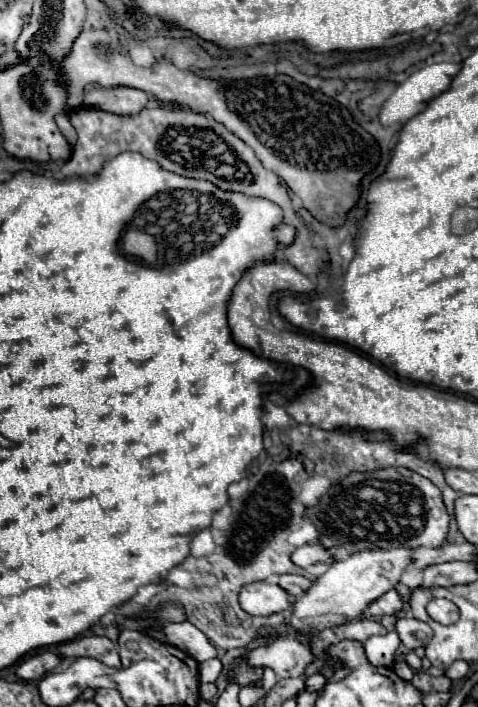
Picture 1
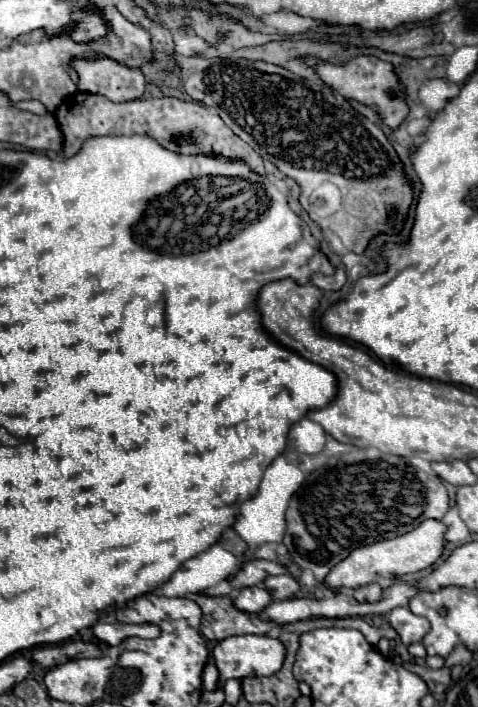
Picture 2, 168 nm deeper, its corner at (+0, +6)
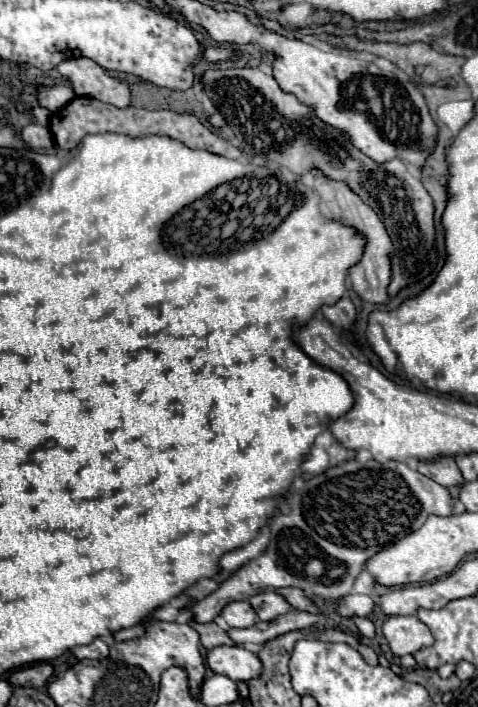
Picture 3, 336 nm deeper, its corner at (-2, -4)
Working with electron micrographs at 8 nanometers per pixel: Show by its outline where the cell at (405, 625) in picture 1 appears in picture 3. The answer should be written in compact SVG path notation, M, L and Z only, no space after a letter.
M390 616L382 630L396 656L416 654L434 642L428 626L418 616Z

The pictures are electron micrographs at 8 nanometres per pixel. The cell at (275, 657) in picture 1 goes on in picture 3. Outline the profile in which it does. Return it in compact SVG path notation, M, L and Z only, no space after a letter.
M218 646L208 650L206 666L214 674L224 674L234 682L252 680L262 672L262 662L258 660L258 656L244 650L242 646Z

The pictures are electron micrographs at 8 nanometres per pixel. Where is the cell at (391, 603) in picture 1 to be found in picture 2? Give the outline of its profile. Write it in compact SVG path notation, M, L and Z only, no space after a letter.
M368 584L368 586L364 586L364 588L354 590L352 596L354 596L358 602L376 602L376 600L380 600L380 596L382 596L382 586L380 586L380 584Z

